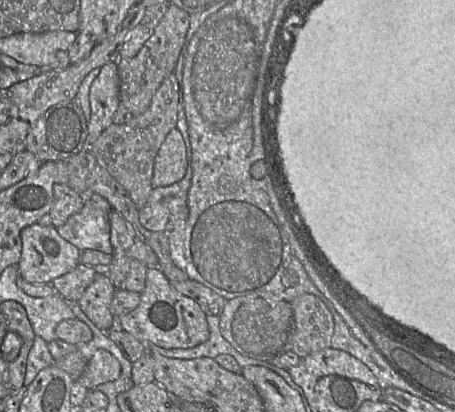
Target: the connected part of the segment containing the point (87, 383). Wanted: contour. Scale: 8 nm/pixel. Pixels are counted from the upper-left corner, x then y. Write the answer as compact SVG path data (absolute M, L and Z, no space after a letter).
M98 349L87 362L85 371L77 380L87 389L117 380L121 374L121 364L110 352Z

